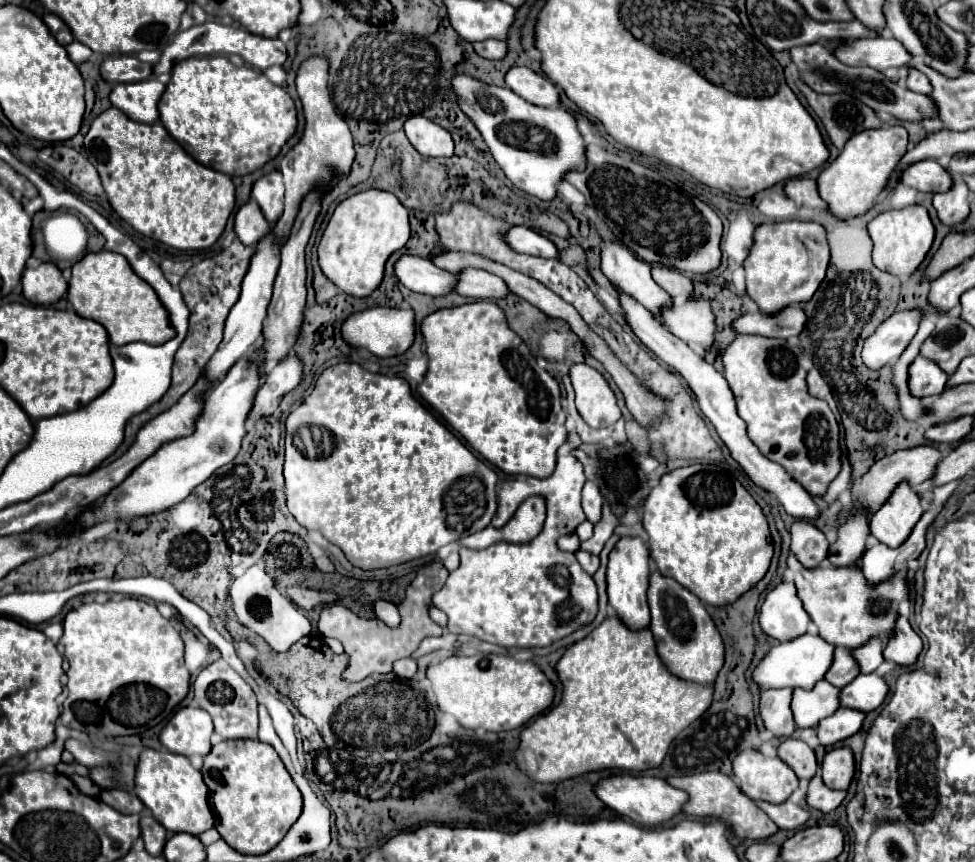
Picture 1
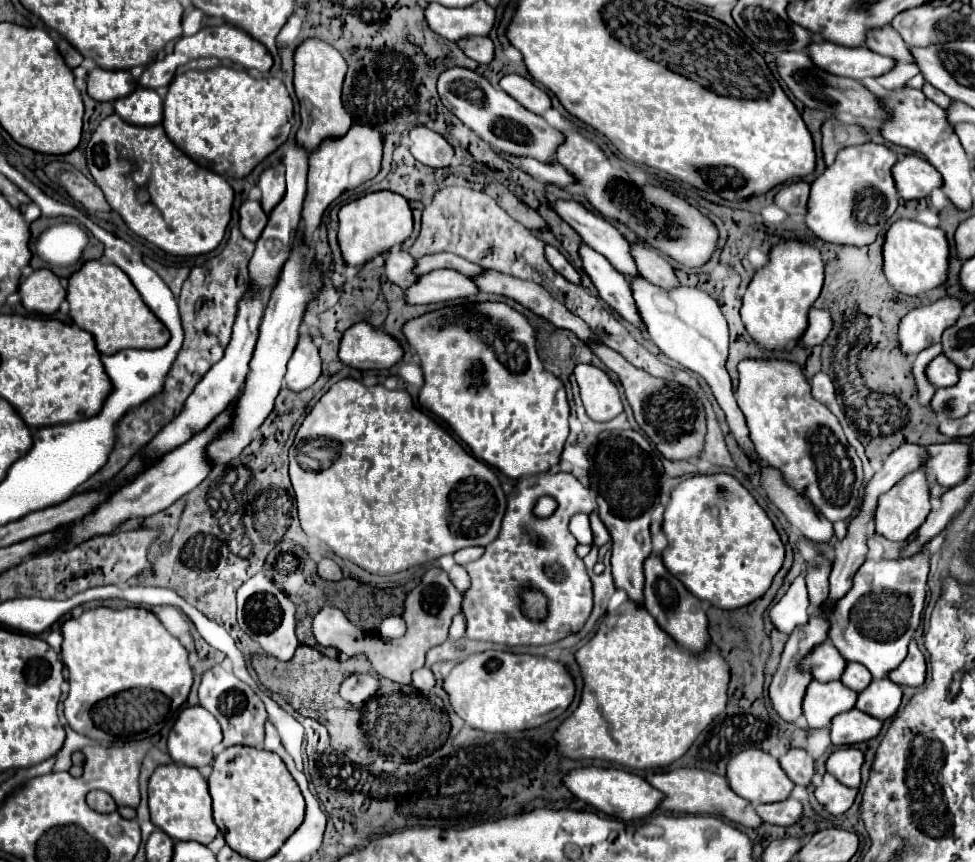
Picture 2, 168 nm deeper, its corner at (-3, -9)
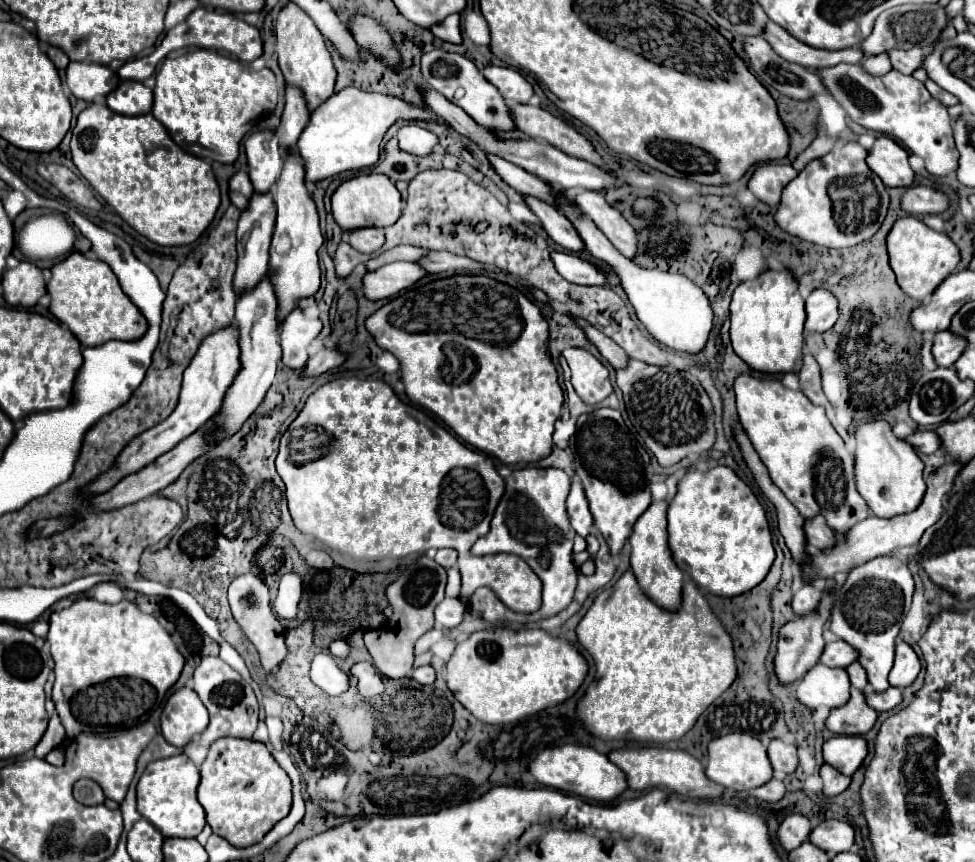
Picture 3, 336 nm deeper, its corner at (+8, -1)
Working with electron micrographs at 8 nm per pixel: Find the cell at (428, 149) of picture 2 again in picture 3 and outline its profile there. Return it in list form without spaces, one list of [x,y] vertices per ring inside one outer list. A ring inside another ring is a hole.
[[[417,124],[401,126],[397,132],[397,138],[399,138],[399,148],[415,156],[431,154],[433,146],[437,144],[437,136]]]

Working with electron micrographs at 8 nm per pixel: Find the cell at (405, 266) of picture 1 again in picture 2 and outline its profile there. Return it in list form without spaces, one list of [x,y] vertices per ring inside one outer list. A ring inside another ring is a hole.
[[[396,250],[386,256],[386,276],[390,282],[398,284],[402,290],[408,290],[418,282],[414,268],[416,268],[416,258],[404,250]]]

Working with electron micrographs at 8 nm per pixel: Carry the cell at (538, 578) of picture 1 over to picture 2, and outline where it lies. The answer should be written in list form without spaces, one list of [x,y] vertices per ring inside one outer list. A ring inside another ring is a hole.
[[[546,472],[532,476],[532,480],[518,480],[512,492],[508,494],[508,506],[506,514],[502,520],[502,530],[500,536],[486,546],[486,552],[480,560],[466,564],[466,570],[470,574],[470,588],[462,592],[462,614],[466,618],[466,638],[472,640],[484,640],[484,642],[494,642],[494,644],[504,644],[504,646],[542,646],[542,644],[552,644],[556,640],[566,638],[572,632],[578,632],[588,616],[592,614],[592,582],[586,574],[584,562],[576,556],[576,538],[568,530],[568,524],[572,516],[580,512],[592,512],[597,509],[596,492],[590,487],[585,487],[568,472]],[[540,496],[552,496],[558,502],[556,512],[550,518],[534,518],[532,506]],[[524,590],[538,590],[540,594],[546,596],[548,600],[548,614],[544,620],[530,620],[524,616],[522,610],[522,594]],[[514,618],[528,618],[524,622]]]

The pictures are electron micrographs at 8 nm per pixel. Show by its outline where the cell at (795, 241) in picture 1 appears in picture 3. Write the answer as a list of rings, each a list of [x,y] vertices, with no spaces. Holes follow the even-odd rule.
[[[767,270],[759,274],[755,280],[741,282],[731,300],[731,346],[735,354],[749,364],[751,370],[761,372],[761,374],[789,374],[797,368],[797,362],[801,358],[803,350],[803,324],[805,324],[805,302],[797,290],[797,282],[793,280],[791,274],[787,272],[777,272],[777,270]]]

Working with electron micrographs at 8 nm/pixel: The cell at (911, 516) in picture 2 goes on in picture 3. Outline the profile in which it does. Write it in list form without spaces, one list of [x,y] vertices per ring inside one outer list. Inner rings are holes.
[[[869,420],[855,428],[855,484],[857,492],[865,498],[871,512],[879,518],[913,512],[925,494],[923,462],[915,448],[897,438],[885,420]]]

